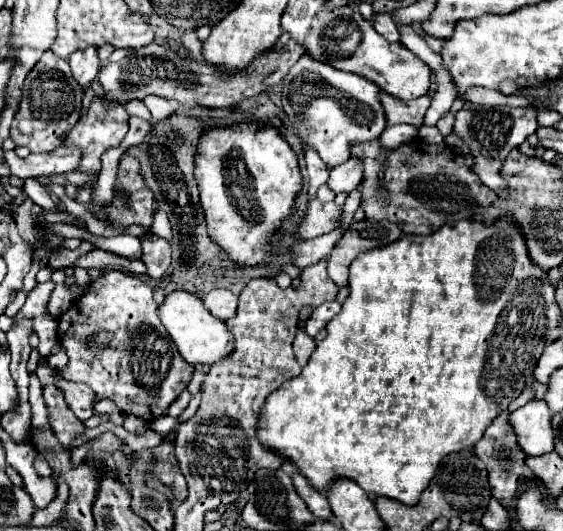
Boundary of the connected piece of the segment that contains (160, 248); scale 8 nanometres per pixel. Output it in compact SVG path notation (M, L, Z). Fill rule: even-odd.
M160 236L142 240L142 262L148 266L148 276L162 278L170 266L170 242Z

